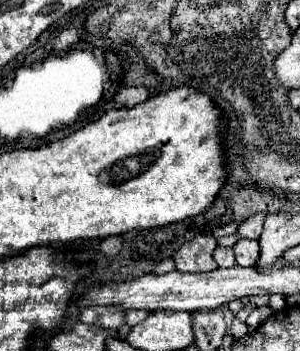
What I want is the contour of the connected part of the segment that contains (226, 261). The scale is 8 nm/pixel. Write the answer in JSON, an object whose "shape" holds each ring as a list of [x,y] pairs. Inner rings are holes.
{"shape":[[[217,247],[215,253],[213,253],[213,259],[215,259],[217,267],[231,267],[231,265],[235,265],[235,255],[233,255],[231,247],[227,247],[227,249]]]}

